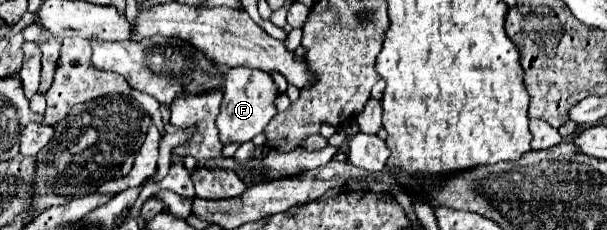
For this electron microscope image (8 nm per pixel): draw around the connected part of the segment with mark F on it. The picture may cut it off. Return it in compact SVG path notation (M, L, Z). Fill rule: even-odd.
M236 66L226 72L226 86L224 86L224 100L220 106L220 114L216 120L216 126L220 130L220 140L224 144L230 142L248 142L256 134L264 130L264 126L272 120L276 114L274 100L278 96L278 88L274 84L274 78L266 72L246 68L246 66Z

